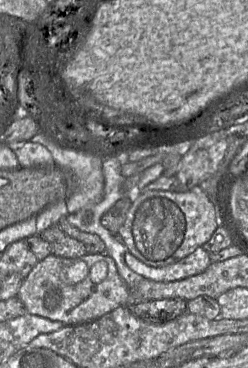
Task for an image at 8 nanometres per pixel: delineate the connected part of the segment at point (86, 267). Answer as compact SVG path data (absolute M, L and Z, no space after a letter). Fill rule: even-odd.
M105 253L86 254L78 258L63 258L50 254L24 275L17 296L23 302L26 313L40 315L51 320L61 321L65 325L92 322L108 312L129 304L131 289L118 273L115 261Z

